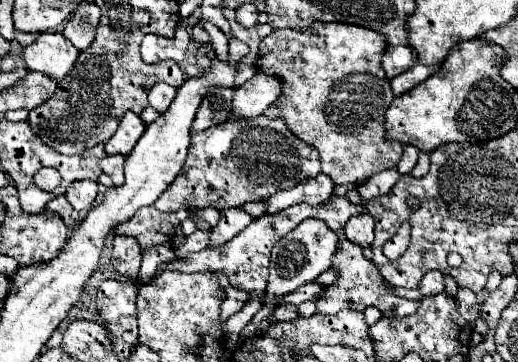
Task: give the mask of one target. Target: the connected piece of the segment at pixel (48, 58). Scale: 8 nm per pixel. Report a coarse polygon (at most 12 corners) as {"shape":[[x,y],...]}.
{"shape":[[60,31],[24,47],[28,69],[58,83],[80,51]]}

